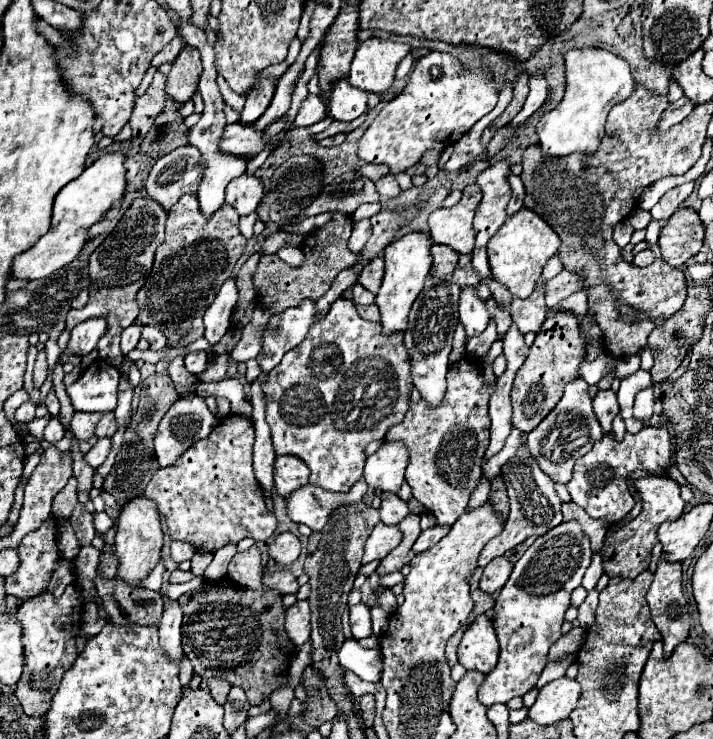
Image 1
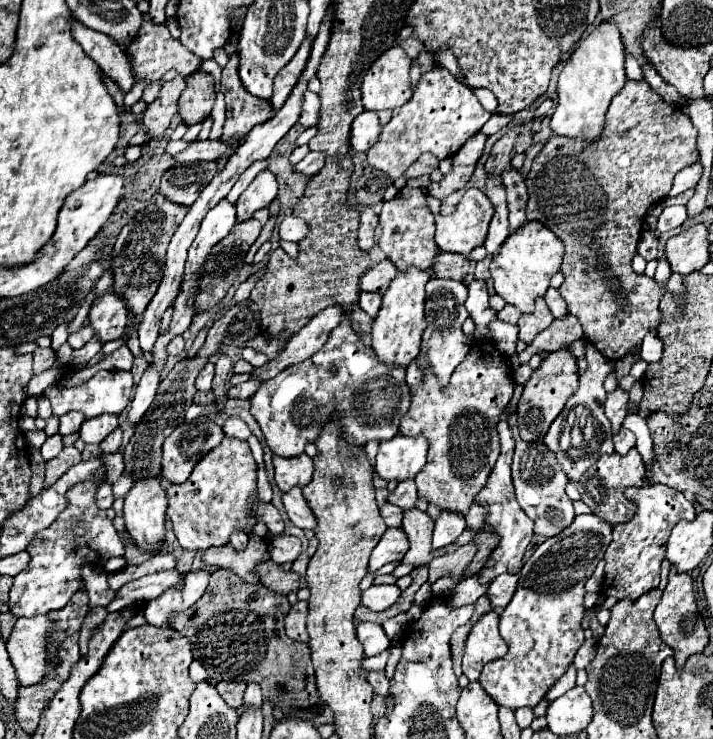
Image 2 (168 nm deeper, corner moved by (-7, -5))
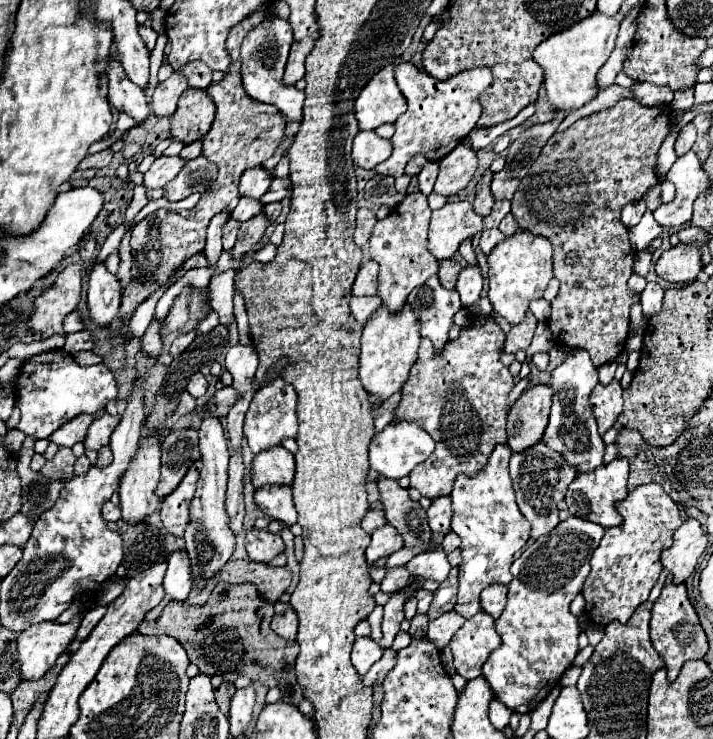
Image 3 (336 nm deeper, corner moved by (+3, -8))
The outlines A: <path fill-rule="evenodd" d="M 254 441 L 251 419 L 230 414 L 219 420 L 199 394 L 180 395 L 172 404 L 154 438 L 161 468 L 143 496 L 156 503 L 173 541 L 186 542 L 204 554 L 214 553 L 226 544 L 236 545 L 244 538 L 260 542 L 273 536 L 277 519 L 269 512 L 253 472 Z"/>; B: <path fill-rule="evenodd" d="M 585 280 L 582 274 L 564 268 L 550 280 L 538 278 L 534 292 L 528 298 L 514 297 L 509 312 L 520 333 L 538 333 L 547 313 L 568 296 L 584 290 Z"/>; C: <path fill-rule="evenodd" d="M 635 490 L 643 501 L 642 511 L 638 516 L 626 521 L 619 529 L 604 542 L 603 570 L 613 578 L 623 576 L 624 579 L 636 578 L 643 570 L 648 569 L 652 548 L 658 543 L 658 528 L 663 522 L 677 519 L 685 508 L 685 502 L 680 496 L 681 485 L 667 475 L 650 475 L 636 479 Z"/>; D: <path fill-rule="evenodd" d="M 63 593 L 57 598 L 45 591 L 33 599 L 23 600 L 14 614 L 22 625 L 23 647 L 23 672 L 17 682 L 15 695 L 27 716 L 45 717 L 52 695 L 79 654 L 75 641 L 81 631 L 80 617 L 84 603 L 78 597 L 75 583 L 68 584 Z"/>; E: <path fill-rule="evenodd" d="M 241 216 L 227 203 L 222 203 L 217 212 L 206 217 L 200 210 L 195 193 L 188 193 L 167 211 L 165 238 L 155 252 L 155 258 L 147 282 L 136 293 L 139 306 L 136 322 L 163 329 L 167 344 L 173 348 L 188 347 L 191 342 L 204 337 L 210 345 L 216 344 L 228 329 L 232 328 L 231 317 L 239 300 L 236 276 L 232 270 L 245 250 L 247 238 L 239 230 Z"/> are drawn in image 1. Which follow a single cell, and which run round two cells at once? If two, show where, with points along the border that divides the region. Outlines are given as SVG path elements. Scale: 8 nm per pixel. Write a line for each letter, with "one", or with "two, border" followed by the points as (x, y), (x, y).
A: two, border (219, 420), (205, 438), (193, 443), (173, 463), (161, 467)
B: two, border (547, 281), (544, 288), (544, 301), (550, 309)
C: one
D: one
E: two, border (230, 274), (220, 285), (219, 290), (204, 310), (201, 317), (204, 327), (203, 336)

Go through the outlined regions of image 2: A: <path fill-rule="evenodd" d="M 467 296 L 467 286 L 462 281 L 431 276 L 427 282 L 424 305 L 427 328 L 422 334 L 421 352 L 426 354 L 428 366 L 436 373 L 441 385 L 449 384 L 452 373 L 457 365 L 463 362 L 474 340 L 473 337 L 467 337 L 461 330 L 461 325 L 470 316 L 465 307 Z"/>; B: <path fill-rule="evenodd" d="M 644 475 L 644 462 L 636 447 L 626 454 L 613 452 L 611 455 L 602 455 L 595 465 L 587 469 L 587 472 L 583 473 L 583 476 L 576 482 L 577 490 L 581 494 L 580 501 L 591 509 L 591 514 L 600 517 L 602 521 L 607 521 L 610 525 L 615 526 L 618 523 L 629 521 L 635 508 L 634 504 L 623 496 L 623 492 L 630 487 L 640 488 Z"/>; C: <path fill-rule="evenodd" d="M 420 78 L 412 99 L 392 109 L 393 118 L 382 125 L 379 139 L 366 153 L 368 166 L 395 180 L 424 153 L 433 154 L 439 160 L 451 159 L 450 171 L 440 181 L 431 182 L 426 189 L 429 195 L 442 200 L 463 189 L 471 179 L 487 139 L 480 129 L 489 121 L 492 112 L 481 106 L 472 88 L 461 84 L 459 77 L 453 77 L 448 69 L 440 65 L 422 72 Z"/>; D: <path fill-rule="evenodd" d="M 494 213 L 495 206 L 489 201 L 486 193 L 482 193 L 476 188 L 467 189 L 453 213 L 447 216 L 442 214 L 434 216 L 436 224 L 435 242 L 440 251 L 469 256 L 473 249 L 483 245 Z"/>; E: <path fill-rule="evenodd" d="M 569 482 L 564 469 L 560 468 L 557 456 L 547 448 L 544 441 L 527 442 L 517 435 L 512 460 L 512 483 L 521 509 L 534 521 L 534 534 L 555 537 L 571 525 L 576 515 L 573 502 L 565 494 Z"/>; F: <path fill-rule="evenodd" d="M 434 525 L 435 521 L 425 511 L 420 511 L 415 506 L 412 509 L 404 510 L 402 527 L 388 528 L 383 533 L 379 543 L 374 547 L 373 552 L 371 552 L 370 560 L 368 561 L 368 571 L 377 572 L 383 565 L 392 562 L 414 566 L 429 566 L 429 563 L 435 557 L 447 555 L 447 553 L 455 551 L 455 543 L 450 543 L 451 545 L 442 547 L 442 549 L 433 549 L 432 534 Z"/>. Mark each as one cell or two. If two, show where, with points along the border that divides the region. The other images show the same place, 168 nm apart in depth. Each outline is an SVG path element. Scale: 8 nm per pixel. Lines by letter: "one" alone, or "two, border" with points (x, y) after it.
A: one
B: one
C: two, border (479, 133), (475, 133), (452, 158)
D: one
E: one
F: two, border (402, 527), (409, 545), (399, 561)

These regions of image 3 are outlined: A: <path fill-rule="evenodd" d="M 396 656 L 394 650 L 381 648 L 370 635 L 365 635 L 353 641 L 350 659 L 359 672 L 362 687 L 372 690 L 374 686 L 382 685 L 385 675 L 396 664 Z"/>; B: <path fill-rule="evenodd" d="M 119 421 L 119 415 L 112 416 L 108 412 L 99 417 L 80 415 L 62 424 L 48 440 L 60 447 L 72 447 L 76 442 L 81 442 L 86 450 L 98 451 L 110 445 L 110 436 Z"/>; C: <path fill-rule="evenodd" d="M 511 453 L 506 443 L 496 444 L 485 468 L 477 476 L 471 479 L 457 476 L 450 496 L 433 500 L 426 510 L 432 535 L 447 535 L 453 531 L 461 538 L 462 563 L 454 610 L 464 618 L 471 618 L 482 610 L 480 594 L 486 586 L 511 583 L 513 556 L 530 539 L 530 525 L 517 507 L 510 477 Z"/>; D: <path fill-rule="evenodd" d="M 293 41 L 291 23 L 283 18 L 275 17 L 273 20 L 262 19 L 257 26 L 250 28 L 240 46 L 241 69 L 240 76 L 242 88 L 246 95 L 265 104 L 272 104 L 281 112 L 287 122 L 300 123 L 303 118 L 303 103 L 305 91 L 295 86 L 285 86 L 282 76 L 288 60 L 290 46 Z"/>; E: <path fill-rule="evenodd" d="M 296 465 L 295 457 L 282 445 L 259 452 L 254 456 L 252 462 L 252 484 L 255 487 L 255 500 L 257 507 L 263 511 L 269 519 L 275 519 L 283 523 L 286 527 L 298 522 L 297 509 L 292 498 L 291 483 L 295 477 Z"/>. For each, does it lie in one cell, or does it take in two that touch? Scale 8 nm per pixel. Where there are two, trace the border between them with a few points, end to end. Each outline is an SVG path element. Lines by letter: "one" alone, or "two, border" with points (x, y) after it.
A: two, border (384, 649), (380, 657), (360, 677)
B: two, border (95, 417), (89, 424), (82, 442)
C: two, border (450, 496), (451, 513), (451, 530)
D: one
E: two, border (289, 487), (283, 484), (273, 484), (255, 489)

